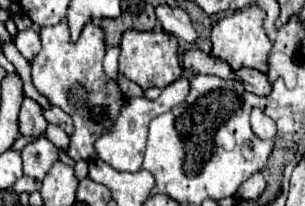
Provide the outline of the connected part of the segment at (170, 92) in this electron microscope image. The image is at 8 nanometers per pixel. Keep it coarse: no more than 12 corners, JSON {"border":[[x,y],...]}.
{"border":[[189,78],[129,98],[93,144],[117,172],[141,170],[149,122],[185,102]]}

